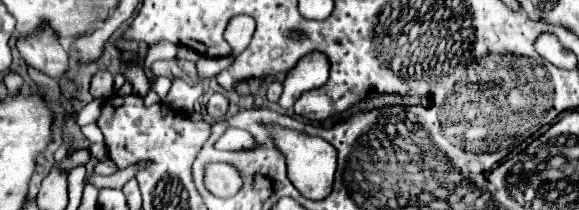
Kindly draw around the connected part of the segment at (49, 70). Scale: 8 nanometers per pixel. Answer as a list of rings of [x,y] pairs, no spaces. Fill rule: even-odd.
[[[48,21],[40,23],[30,35],[20,37],[16,47],[28,65],[50,77],[62,77],[68,69],[68,53],[62,49],[56,31],[48,27]]]

